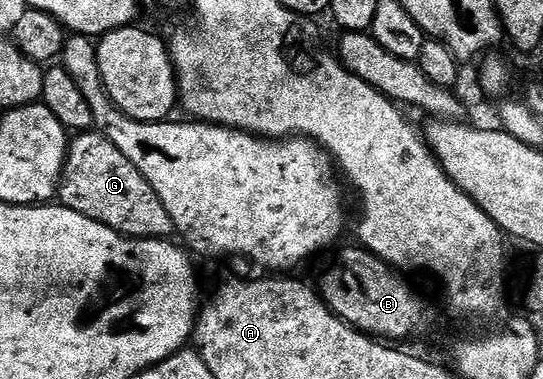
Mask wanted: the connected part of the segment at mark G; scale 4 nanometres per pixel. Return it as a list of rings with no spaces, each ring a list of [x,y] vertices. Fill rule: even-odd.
[[[83,131],[69,144],[58,198],[65,208],[102,222],[117,233],[138,240],[165,239],[174,234],[173,220],[163,201],[127,156],[102,133]]]

